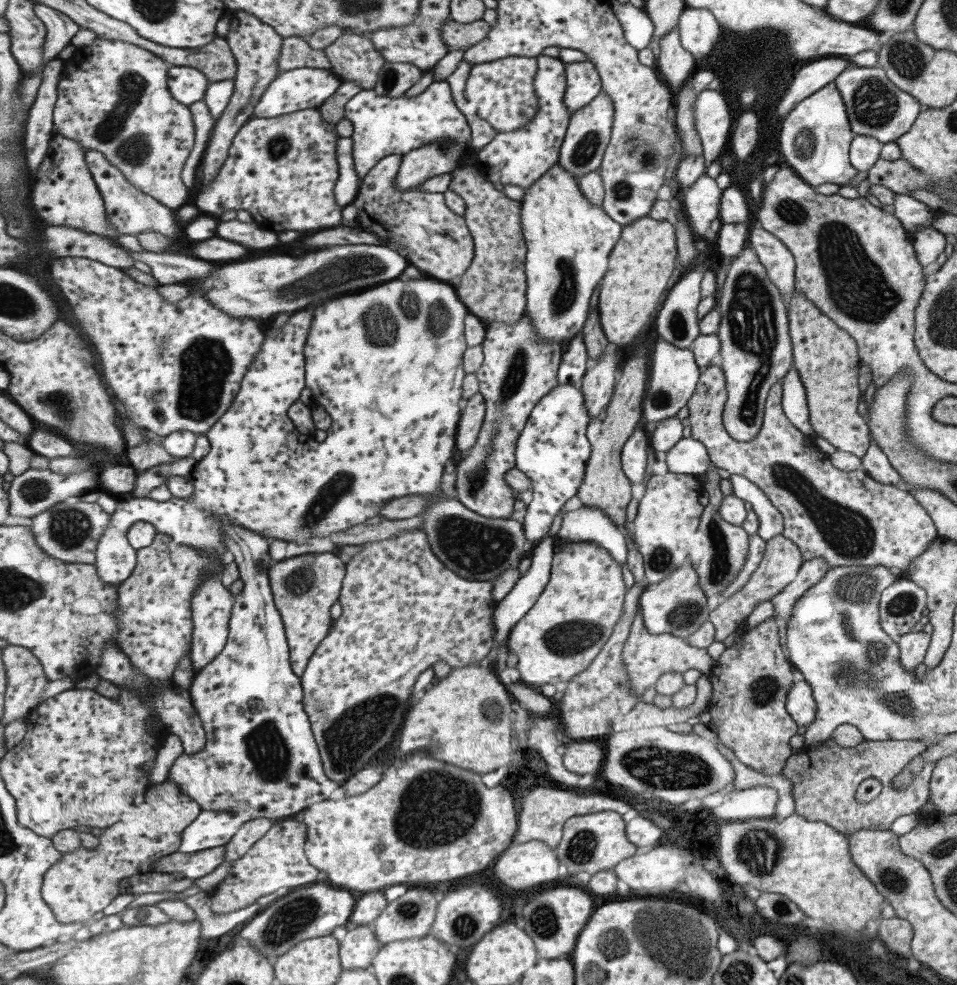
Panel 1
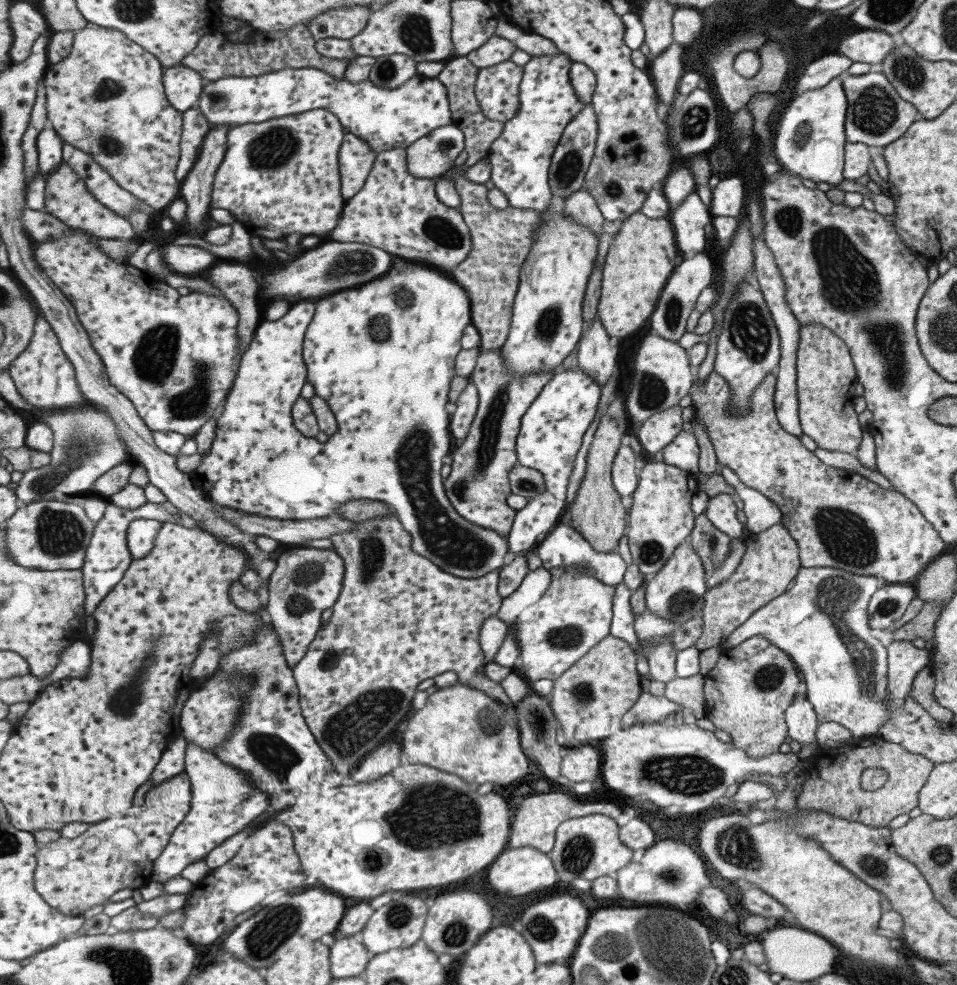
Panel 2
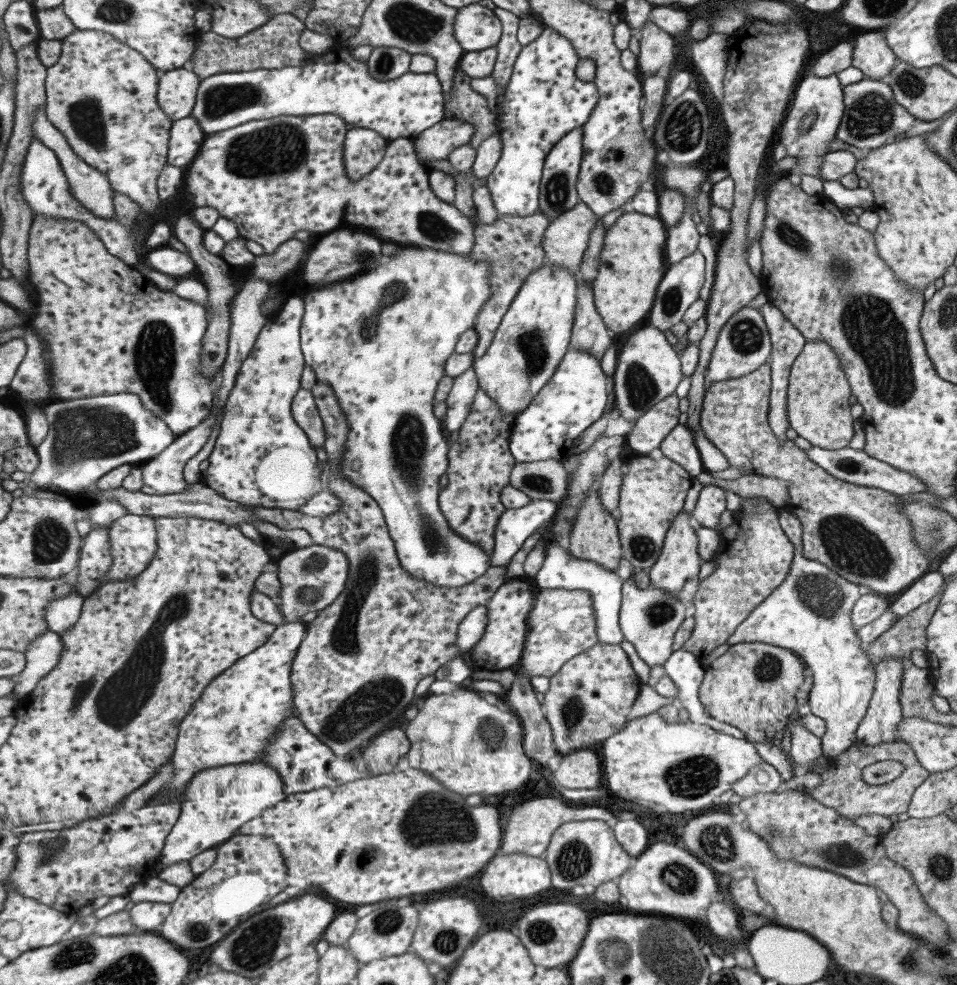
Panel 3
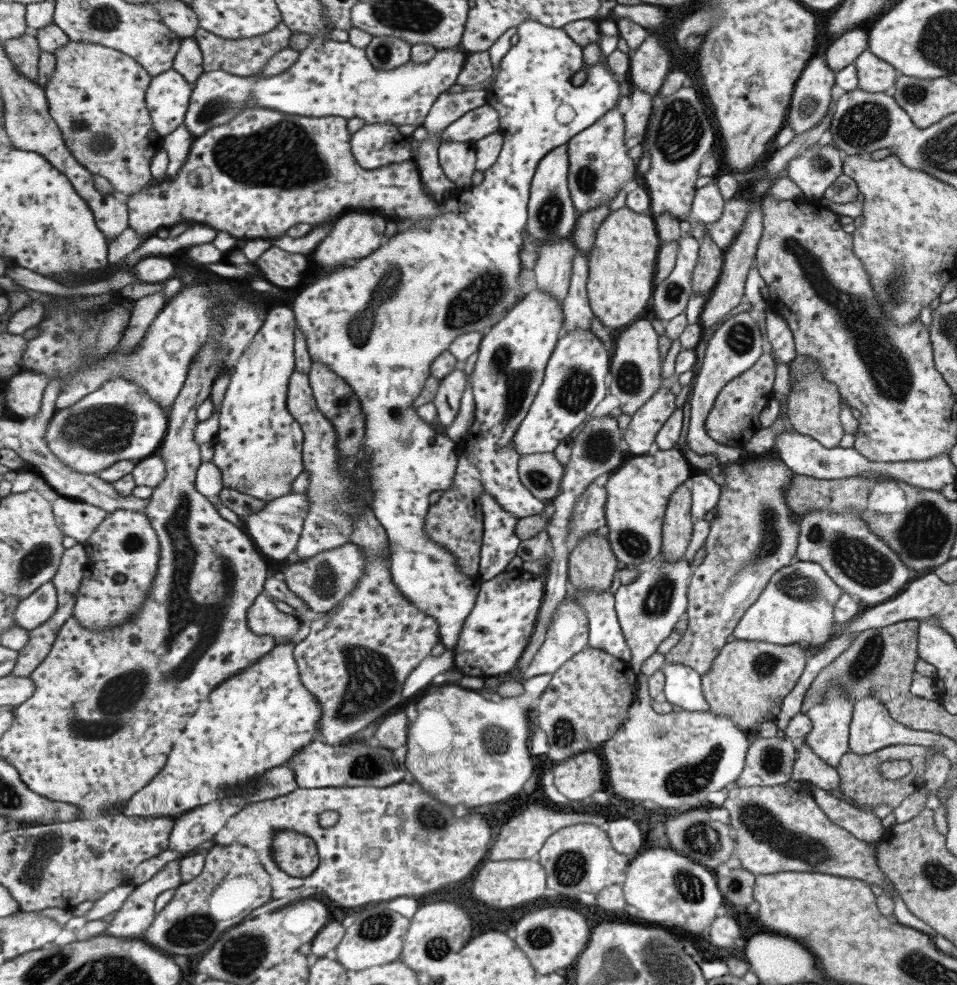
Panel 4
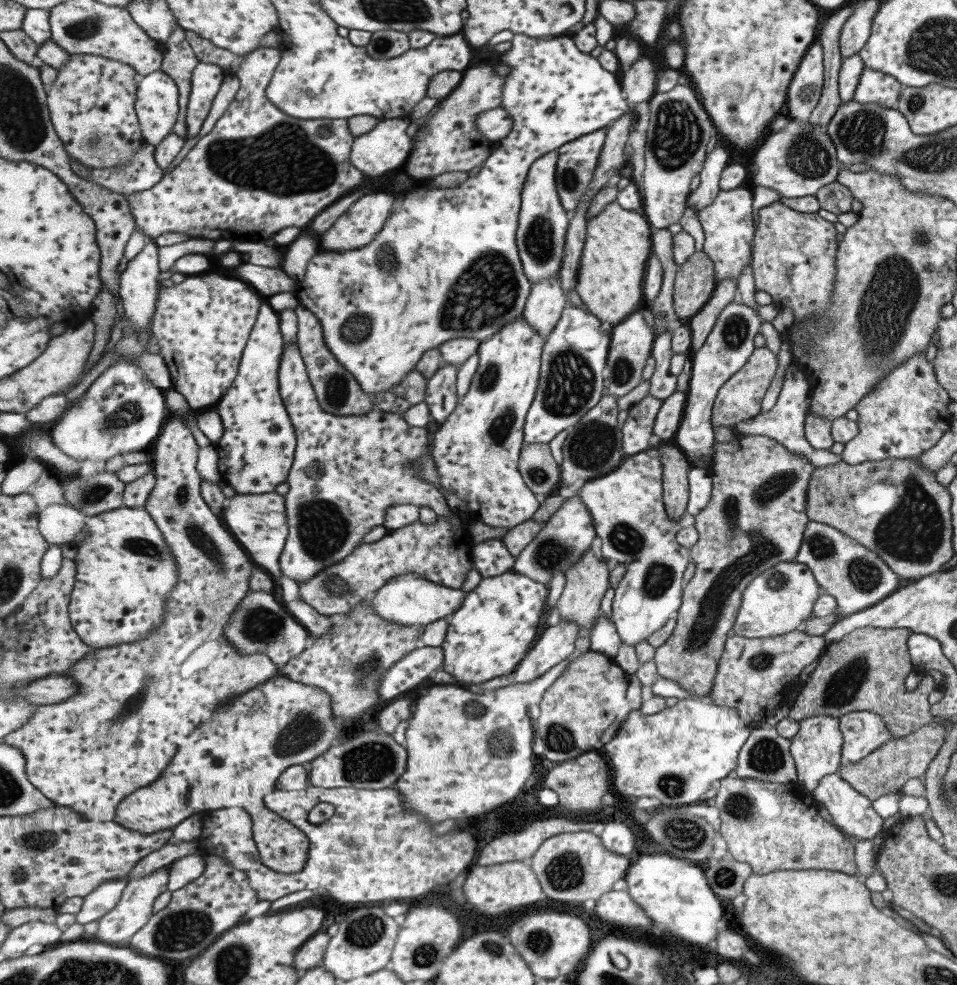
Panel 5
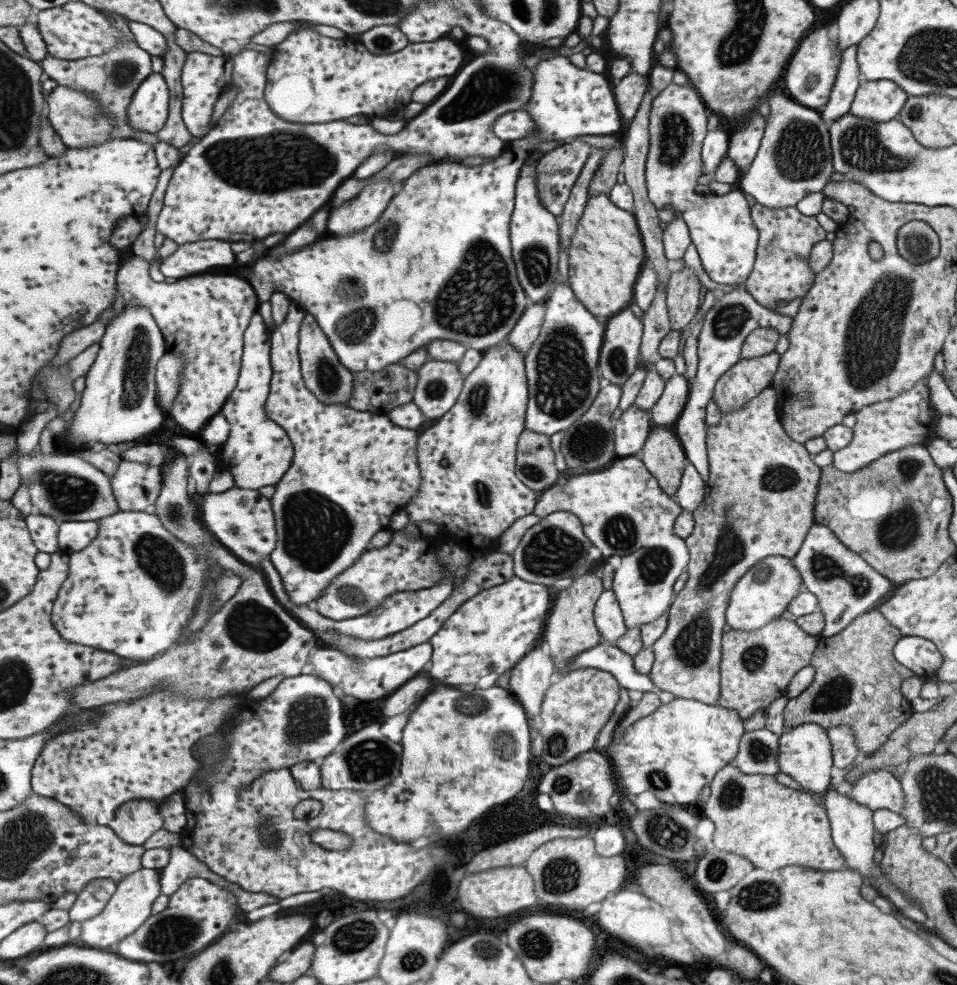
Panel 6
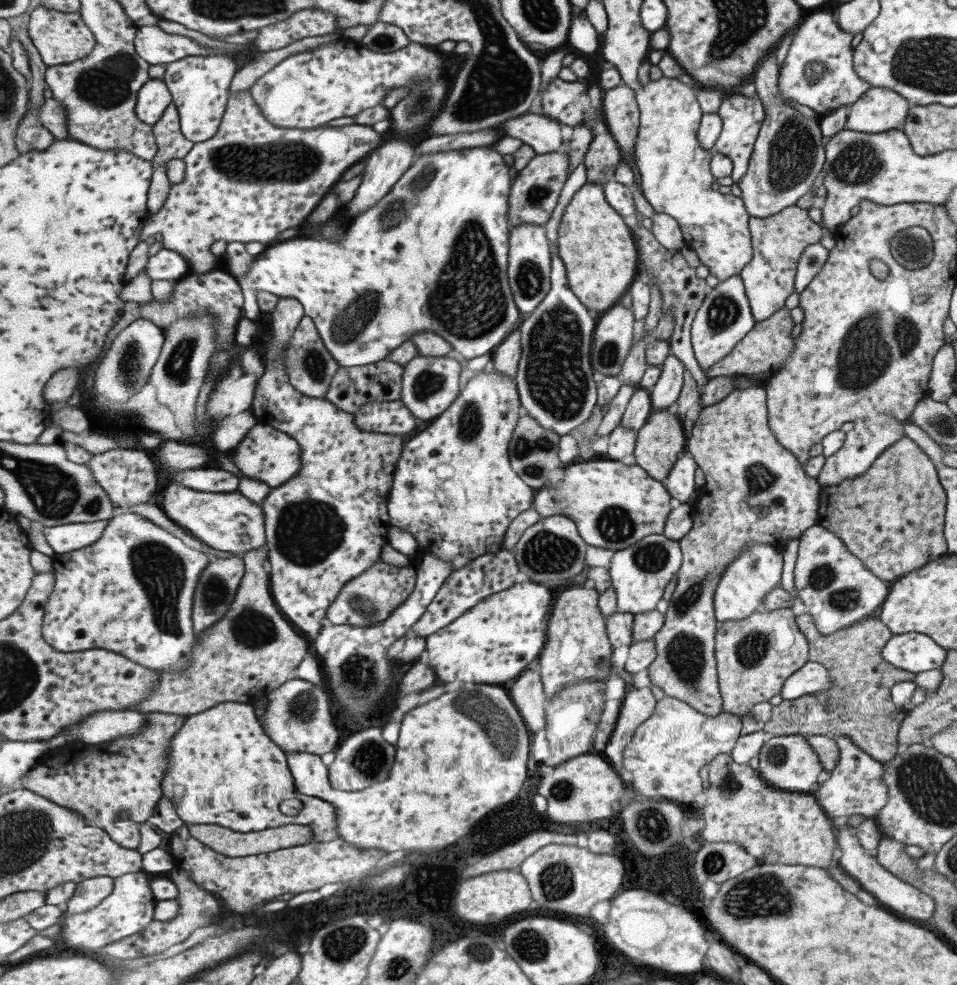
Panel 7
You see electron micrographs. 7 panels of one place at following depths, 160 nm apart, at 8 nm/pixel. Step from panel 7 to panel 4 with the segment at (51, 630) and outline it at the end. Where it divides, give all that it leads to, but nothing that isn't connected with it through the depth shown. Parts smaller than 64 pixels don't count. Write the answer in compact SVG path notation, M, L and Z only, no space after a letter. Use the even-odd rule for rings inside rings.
M116 510L99 525L99 528L85 542L88 562L85 565L83 582L77 597L74 614L79 622L88 629L100 631L112 629L117 625L127 625L135 621L140 608L151 597L152 586L155 585L161 562L160 535L149 520L145 511Z

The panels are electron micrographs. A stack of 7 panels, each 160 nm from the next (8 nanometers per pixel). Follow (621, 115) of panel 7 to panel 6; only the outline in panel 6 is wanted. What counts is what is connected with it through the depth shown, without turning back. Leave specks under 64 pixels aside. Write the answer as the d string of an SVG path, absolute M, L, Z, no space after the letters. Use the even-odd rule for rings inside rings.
M631 72L628 76L615 83L617 104L620 106L625 124L631 121L639 112L640 106L647 93L650 84L649 76Z

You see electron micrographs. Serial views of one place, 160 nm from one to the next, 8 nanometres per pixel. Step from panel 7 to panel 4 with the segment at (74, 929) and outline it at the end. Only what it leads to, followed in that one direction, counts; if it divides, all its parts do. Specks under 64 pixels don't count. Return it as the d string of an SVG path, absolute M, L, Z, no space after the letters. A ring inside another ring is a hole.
M182 859L171 861L149 882L137 885L125 905L115 914L105 934L114 937L141 938L157 917L157 897L165 890L182 885Z

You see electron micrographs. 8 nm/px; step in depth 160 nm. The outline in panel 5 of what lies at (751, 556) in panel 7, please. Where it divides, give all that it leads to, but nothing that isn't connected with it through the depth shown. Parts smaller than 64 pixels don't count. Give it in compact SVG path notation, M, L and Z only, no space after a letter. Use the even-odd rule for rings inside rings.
M779 562L758 574L742 592L733 632L743 638L781 636L800 629L812 614L813 604L823 593L807 566L795 562Z

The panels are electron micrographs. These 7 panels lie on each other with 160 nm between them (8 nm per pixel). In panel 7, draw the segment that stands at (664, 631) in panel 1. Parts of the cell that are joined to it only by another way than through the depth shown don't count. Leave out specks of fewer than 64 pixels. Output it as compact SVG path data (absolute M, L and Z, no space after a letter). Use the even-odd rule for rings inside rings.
M673 409L653 411L647 424L637 434L637 445L633 460L636 465L643 467L653 478L665 480L676 465L677 454L683 450L685 436L681 432L681 426L677 422L677 416Z

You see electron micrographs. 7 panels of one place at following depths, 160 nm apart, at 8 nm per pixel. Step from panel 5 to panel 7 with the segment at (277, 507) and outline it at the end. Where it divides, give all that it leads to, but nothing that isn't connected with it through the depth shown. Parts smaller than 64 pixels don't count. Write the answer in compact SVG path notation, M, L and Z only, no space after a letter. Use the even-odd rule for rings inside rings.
M171 481L156 500L167 517L208 546L233 555L243 555L267 545L266 516L262 505L236 493L200 492Z

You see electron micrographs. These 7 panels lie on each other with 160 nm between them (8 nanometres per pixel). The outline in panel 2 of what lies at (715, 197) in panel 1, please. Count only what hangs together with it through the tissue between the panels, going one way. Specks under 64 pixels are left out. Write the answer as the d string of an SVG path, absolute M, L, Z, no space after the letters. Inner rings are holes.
M696 190L672 208L670 219L673 230L676 231L676 243L680 247L683 258L702 252L706 235L704 228L710 223L712 217Z

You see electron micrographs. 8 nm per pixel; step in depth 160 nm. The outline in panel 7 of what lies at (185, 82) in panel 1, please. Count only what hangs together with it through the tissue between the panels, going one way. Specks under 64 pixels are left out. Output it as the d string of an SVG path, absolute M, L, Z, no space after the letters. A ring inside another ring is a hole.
M150 79L138 94L136 113L151 126L156 125L172 102L172 92L162 79Z

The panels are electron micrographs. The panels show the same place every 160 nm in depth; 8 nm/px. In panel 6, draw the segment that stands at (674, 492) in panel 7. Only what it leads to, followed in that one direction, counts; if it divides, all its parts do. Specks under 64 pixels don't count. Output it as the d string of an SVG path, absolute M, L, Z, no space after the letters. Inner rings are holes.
M691 464L685 466L680 487L673 496L675 502L680 505L682 510L692 512L703 503L705 495L705 480L701 478L700 473Z

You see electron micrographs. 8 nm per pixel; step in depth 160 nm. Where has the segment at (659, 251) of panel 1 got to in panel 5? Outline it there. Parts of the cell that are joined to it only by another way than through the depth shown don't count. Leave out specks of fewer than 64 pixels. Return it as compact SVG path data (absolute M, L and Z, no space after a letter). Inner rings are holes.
M617 201L588 222L576 292L588 310L612 326L631 316L643 300L643 278L650 260L651 226L643 213L627 210Z

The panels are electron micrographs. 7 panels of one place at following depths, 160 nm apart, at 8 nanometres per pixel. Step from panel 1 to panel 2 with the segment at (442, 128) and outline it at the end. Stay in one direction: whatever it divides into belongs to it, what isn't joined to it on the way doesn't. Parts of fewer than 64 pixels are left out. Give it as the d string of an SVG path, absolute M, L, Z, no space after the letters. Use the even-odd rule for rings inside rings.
M287 67L255 77L226 77L207 82L199 108L213 127L262 123L313 109L327 109L337 115L349 133L365 139L377 153L411 146L434 130L454 124L447 88L437 78L417 74L409 83L391 90L376 86L371 80L353 83L347 76L337 79L317 67Z

